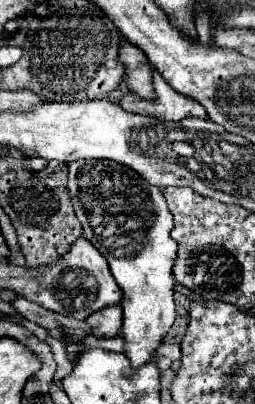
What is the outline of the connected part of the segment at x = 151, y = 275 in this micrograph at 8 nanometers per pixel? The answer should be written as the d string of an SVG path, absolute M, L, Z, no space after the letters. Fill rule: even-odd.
M78 160L68 164L68 192L76 212L76 218L82 224L84 236L98 248L98 252L108 260L110 272L116 284L122 290L122 310L124 324L120 336L126 342L126 356L134 366L142 366L152 360L154 350L160 346L170 326L174 324L174 276L172 264L176 258L176 242L170 238L172 230L172 212L164 200L164 194L158 186L150 186L138 172L110 160Z

